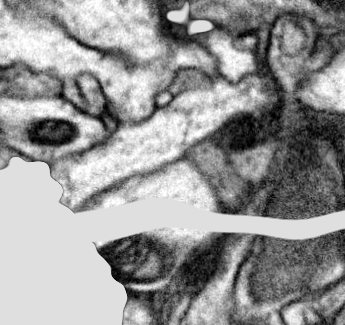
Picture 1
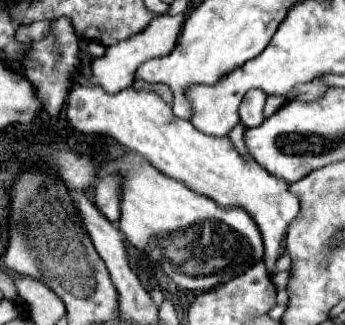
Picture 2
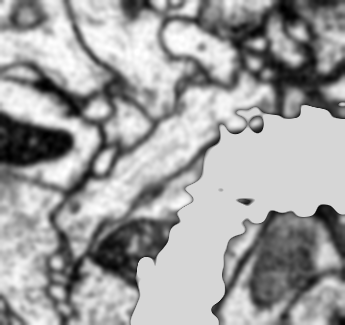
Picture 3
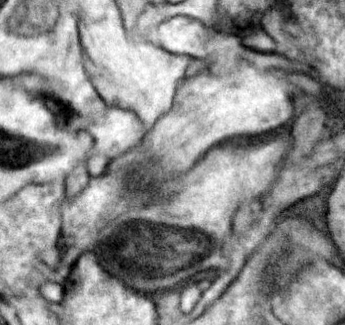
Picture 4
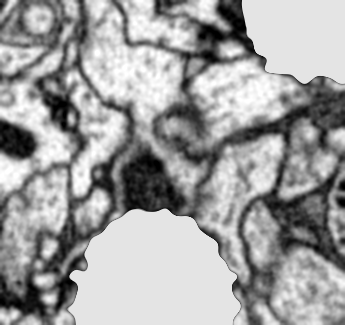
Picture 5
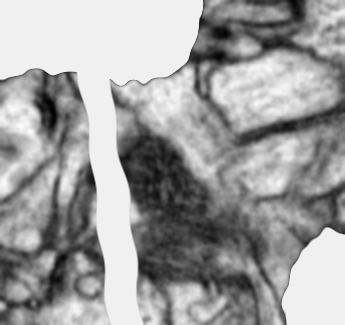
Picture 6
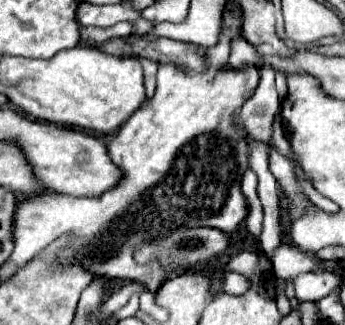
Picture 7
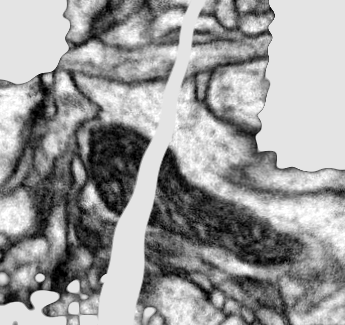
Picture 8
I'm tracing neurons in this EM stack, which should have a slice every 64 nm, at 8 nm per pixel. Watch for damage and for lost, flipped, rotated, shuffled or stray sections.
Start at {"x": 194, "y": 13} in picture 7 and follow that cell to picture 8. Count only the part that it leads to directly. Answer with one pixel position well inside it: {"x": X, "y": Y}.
{"x": 128, "y": 34}

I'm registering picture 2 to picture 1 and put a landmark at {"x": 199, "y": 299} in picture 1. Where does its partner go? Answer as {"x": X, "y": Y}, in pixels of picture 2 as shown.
{"x": 144, "y": 297}

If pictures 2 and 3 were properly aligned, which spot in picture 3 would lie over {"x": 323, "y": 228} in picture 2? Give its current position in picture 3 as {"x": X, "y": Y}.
{"x": 22, "y": 239}

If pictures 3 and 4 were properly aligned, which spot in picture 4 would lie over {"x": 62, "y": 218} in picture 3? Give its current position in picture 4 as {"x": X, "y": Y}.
{"x": 58, "y": 213}

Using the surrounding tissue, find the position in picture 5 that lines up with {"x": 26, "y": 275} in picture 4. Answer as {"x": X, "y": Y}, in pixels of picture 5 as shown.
{"x": 27, "y": 279}

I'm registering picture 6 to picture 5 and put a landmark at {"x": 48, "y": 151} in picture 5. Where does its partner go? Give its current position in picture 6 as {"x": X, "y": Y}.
{"x": 38, "y": 155}

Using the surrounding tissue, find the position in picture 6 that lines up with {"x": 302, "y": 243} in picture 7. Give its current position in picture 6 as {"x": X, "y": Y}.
{"x": 30, "y": 244}

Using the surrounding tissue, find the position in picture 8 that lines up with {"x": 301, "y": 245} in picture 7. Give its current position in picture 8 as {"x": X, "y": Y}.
{"x": 28, "y": 236}

